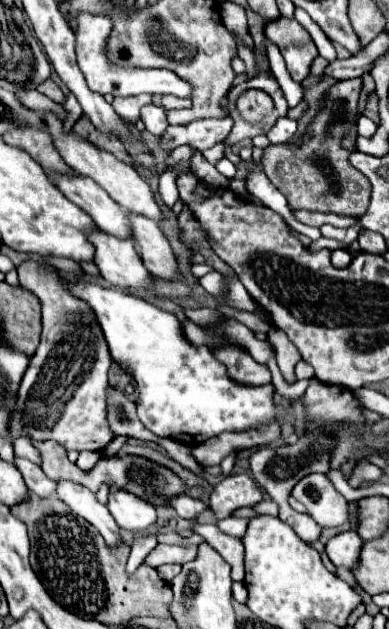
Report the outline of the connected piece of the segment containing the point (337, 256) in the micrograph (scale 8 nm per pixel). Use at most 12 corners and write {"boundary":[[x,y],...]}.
{"boundary":[[335,249],[331,263],[345,269],[351,263],[349,251]]}

